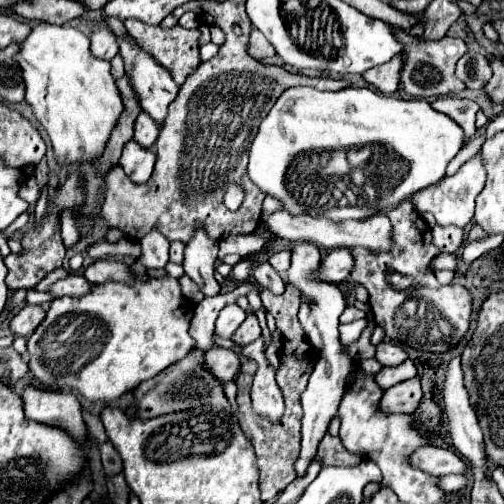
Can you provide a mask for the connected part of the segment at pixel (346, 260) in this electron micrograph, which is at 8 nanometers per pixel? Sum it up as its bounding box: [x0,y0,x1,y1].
[310,248,354,284]

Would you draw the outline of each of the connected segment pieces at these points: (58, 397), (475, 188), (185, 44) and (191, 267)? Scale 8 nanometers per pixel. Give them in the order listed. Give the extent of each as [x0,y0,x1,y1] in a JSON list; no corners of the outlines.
[[22,386,86,440],[412,154,486,228],[124,18,200,84],[184,224,220,296]]

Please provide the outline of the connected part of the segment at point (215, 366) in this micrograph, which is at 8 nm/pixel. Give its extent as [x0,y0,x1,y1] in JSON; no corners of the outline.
[204,348,240,382]

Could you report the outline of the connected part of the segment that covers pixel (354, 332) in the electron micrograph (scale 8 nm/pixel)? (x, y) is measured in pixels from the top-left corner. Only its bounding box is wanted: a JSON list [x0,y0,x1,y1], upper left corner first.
[340,320,366,344]

